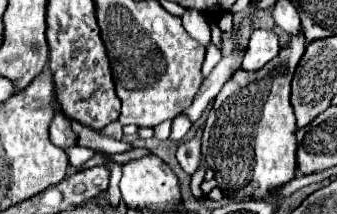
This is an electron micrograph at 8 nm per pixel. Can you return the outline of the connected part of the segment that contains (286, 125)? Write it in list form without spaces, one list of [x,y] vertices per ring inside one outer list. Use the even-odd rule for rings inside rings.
[[[291,36],[289,46],[285,46],[279,56],[271,62],[267,62],[261,70],[247,72],[239,70],[233,74],[231,80],[221,88],[217,94],[213,108],[209,110],[207,122],[203,126],[203,136],[201,136],[201,148],[203,148],[203,158],[207,160],[209,168],[215,172],[215,180],[219,188],[231,196],[237,198],[267,198],[269,190],[289,182],[295,178],[295,114],[289,102],[291,94],[291,78],[295,72],[295,66],[299,64],[303,52],[305,52],[305,36]]]

